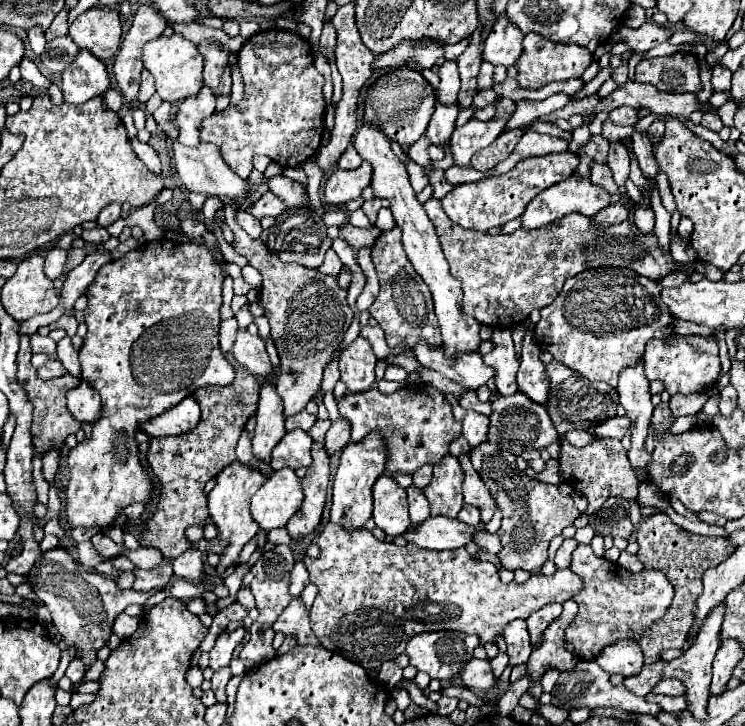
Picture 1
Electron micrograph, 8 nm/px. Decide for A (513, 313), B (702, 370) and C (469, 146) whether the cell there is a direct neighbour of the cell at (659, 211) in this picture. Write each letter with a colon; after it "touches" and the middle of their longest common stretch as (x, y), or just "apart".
A: touches (659, 246)
B: apart
C: apart

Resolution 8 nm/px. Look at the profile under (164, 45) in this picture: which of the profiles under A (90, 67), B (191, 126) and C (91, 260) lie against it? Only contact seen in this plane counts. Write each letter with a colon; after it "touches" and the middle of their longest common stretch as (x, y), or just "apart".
A: apart
B: touches (192, 95)
C: apart

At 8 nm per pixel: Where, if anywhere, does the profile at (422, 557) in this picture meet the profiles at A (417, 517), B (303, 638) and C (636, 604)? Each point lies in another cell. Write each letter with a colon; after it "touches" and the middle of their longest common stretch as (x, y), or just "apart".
A: apart
B: touches (312, 629)
C: touches (578, 576)

